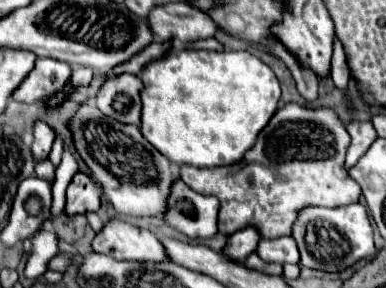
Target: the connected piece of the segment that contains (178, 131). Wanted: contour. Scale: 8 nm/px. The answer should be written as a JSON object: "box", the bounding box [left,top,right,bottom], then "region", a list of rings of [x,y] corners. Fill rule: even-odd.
{"box":[139,48,281,168],"region":[[[171,48],[161,60],[151,62],[139,72],[145,88],[141,92],[143,116],[141,132],[145,138],[171,160],[171,164],[215,168],[243,160],[243,154],[255,146],[255,138],[275,114],[281,98],[279,80],[267,64],[249,52],[211,52]]]}

